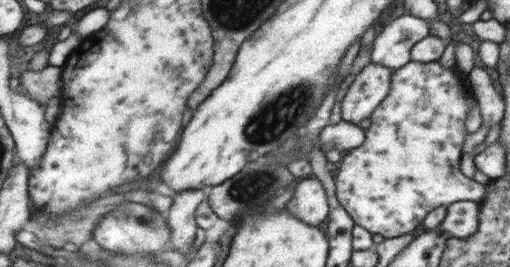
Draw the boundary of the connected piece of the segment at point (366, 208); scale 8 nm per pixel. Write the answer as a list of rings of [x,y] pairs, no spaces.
[[[410,61],[408,64],[401,66],[393,72],[391,76],[390,94],[384,101],[378,105],[374,112],[370,115],[365,124],[365,137],[363,143],[356,148],[350,150],[349,154],[343,156],[340,162],[340,170],[335,171],[335,193],[344,210],[352,217],[352,220],[358,226],[363,226],[372,235],[378,234],[384,239],[399,238],[403,235],[415,234],[420,228],[425,216],[436,210],[439,206],[448,207],[453,202],[461,200],[472,200],[479,203],[486,194],[484,185],[481,185],[474,179],[466,177],[460,171],[460,159],[463,155],[463,144],[469,133],[466,130],[465,122],[471,112],[470,98],[468,98],[468,89],[465,85],[465,80],[461,77],[460,70],[455,66],[445,68],[440,61],[432,62],[416,62]]]

